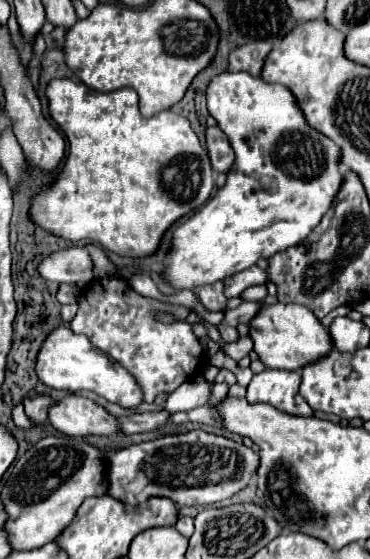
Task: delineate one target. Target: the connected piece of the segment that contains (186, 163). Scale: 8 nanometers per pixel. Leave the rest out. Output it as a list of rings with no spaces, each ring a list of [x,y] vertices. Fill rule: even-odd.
[[[70,78],[50,80],[46,86],[46,98],[50,116],[64,132],[70,146],[64,168],[58,172],[56,180],[42,186],[30,200],[30,218],[42,230],[70,242],[98,244],[122,256],[144,256],[158,248],[164,230],[174,220],[208,200],[214,188],[212,166],[206,150],[184,116],[172,110],[162,110],[144,118],[138,110],[138,96],[132,88],[96,92]]]

